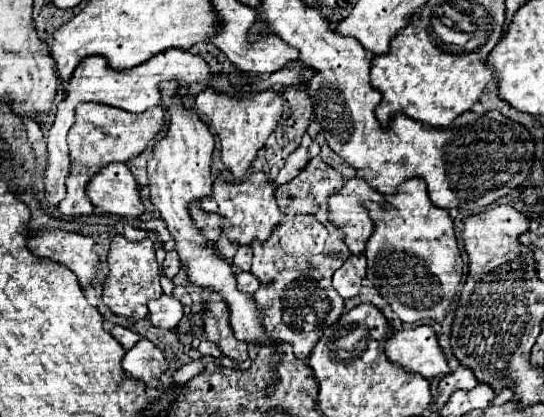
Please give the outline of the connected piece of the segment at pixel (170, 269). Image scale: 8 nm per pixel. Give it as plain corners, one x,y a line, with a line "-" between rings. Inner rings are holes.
175,250
167,252
165,262
163,262
163,274
165,274
167,278
173,278
173,276
179,272
179,268
181,268
181,262
179,262
177,252
175,252

